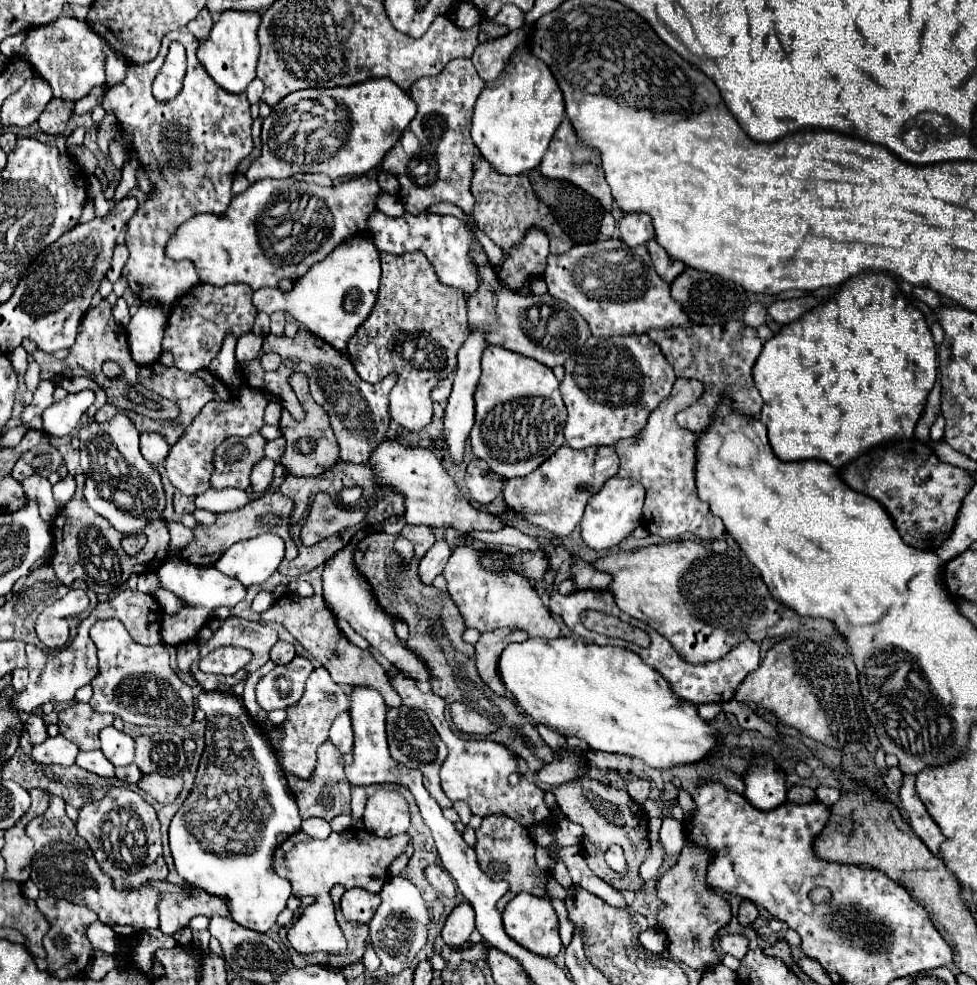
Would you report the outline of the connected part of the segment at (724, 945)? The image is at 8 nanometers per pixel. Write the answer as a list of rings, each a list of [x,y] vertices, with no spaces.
[[[735,933],[735,935],[723,935],[721,937],[721,949],[737,959],[743,959],[745,953],[749,951],[749,937]]]

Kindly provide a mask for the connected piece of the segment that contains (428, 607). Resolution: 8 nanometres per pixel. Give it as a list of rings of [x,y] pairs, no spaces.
[[[407,525],[403,529],[403,537],[407,537],[413,547],[415,555],[409,563],[403,563],[399,553],[395,551],[395,535],[387,535],[383,531],[365,535],[355,549],[355,565],[361,571],[361,575],[371,583],[375,597],[379,599],[379,605],[395,619],[401,619],[409,625],[409,641],[407,647],[419,655],[429,671],[431,671],[431,687],[433,693],[443,697],[447,707],[453,701],[459,701],[467,705],[473,711],[479,711],[487,719],[499,723],[499,731],[495,733],[495,741],[505,743],[509,751],[523,757],[527,767],[531,771],[543,769],[553,759],[553,751],[543,743],[539,737],[535,725],[529,723],[529,719],[515,709],[515,703],[509,697],[501,697],[489,689],[487,683],[477,673],[475,667],[475,647],[463,641],[463,619],[451,599],[449,593],[443,593],[435,589],[433,585],[425,585],[419,579],[419,561],[425,555],[425,551],[435,543],[433,527],[427,525]]]

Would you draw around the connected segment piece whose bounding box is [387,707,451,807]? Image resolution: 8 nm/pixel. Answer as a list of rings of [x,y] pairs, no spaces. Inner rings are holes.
[[[399,707],[387,711],[387,739],[389,739],[389,751],[391,757],[397,759],[403,765],[417,767],[425,777],[425,787],[431,793],[433,799],[441,807],[451,807],[451,801],[443,795],[443,789],[439,785],[439,767],[443,765],[447,757],[447,745],[439,739],[437,731],[431,727],[431,721],[423,711],[411,711],[411,707]]]

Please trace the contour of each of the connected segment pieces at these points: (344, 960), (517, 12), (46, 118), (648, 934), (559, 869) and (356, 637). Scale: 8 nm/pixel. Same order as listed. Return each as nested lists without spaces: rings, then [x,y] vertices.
[[[341,913],[337,915],[337,921],[349,941],[349,947],[339,955],[335,957],[335,963],[329,963],[329,967],[335,967],[335,969],[343,969],[347,965],[353,965],[357,961],[363,959],[365,955],[365,949],[367,949],[367,925],[357,925],[357,923],[349,923],[347,919],[341,917]]]
[[[507,5],[507,7],[503,7],[503,11],[499,11],[499,15],[493,21],[507,25],[509,29],[519,29],[525,23],[525,13],[515,5]]]
[[[51,99],[45,107],[45,111],[41,113],[41,117],[37,119],[39,129],[49,135],[61,135],[67,127],[69,117],[73,115],[73,107],[75,107],[75,101]]]
[[[653,927],[653,929],[647,929],[639,935],[639,943],[651,951],[651,953],[663,953],[667,949],[667,935],[659,929],[659,927]]]
[[[559,862],[555,865],[553,869],[553,876],[555,880],[563,887],[571,888],[573,886],[569,872],[563,863]]]
[[[337,619],[335,623],[337,623],[339,631],[341,631],[341,633],[351,641],[351,643],[355,643],[355,645],[361,647],[361,649],[367,649],[367,647],[369,647],[367,639],[363,639],[363,637],[361,637],[361,635],[359,635],[359,633],[357,633],[357,631],[355,631],[355,629],[345,621],[345,619]]]

